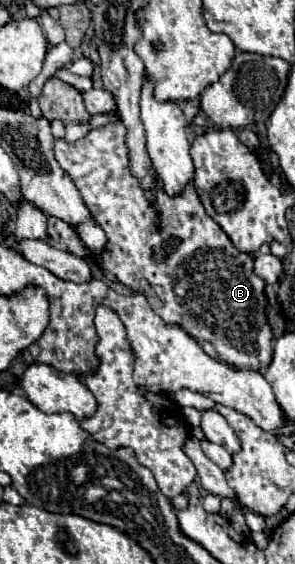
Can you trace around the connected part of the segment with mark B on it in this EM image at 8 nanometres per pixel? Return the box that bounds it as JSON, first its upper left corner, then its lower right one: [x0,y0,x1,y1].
[54,121,272,369]

